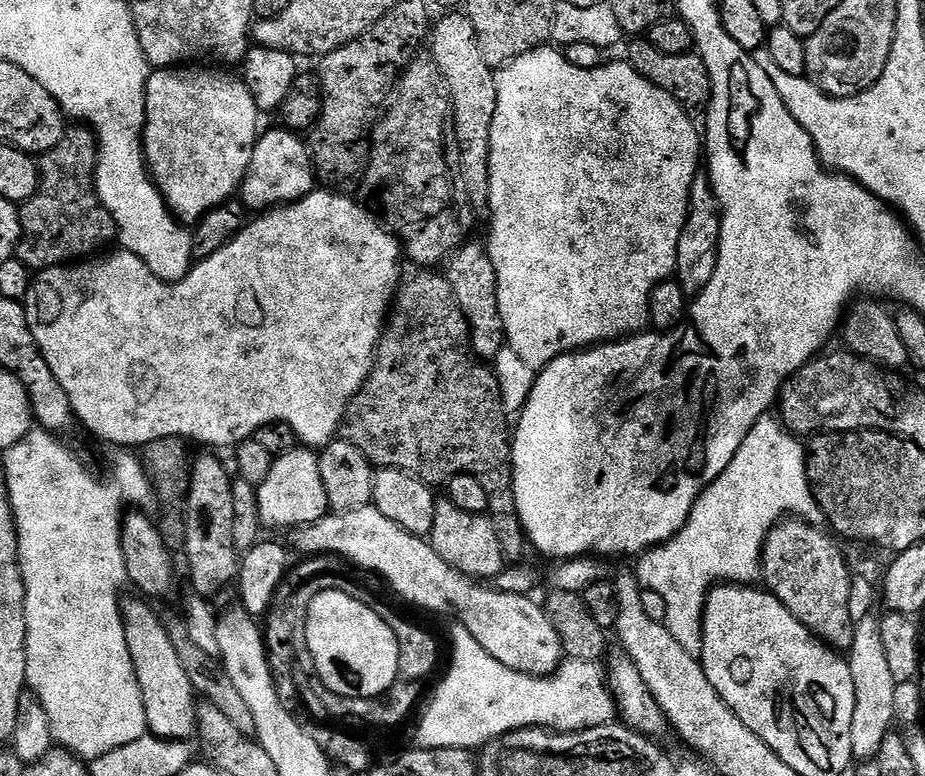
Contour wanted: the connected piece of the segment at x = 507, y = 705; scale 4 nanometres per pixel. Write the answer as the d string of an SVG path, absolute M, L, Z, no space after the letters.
M458 623L452 627L452 665L444 676L444 681L436 688L424 717L420 720L420 729L416 736L422 748L467 748L479 749L491 740L505 736L508 732L517 732L520 728L546 728L553 732L581 732L583 728L597 728L603 724L611 724L617 719L616 699L608 686L605 669L595 660L565 659L556 671L547 676L531 676L518 670L510 670L510 666L502 666L498 658L486 654L482 646Z

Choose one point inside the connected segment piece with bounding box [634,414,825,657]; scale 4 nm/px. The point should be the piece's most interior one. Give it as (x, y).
(722, 541)

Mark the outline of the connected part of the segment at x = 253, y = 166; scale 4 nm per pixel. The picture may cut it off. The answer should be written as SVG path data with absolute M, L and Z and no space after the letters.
M275 126L261 135L250 154L250 166L238 189L239 203L249 213L267 212L281 204L293 204L303 196L309 196L317 187L316 170L312 166L312 153L299 135L283 126Z

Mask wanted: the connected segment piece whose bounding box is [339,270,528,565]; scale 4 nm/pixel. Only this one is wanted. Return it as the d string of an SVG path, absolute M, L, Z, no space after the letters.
M416 270L412 277L405 279L400 287L396 290L396 299L390 309L390 315L384 325L383 333L380 337L380 345L376 347L376 363L373 367L372 374L365 382L360 393L352 399L352 405L348 407L348 413L344 415L344 422L340 426L339 435L348 440L362 454L366 454L368 461L377 469L382 468L400 468L404 472L409 472L412 476L417 476L429 486L447 485L451 476L458 474L470 474L486 486L488 495L489 520L494 531L497 534L498 542L501 543L503 558L505 563L513 565L521 563L524 559L524 552L528 550L527 537L524 534L524 528L520 525L516 503L514 502L514 492L512 490L512 442L510 439L510 416L504 411L502 406L502 394L498 386L498 378L495 371L485 361L479 359L472 350L472 339L466 318L458 306L458 298L454 298L454 290L450 286L447 275L440 276L436 270Z

